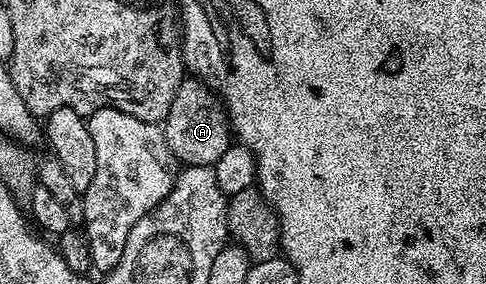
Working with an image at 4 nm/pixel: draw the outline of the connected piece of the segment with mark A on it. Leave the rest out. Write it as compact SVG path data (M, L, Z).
M185 77L178 85L178 93L170 104L170 113L166 113L162 130L170 153L184 167L212 167L234 139L228 113L219 95L195 77Z

